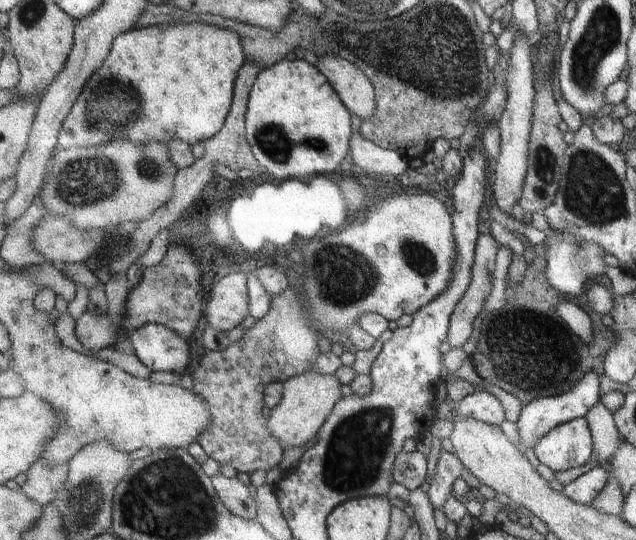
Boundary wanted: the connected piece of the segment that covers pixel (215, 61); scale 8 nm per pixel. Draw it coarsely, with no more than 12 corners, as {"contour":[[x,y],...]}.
{"contour":[[199,23],[116,39],[61,147],[192,146],[224,129],[247,59]]}

